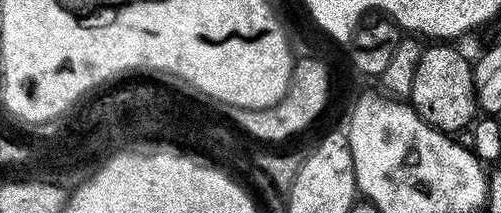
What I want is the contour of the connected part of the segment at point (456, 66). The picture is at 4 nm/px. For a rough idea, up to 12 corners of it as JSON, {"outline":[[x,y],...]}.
{"outline":[[451,43],[417,63],[409,104],[455,135],[477,117],[475,70]]}

